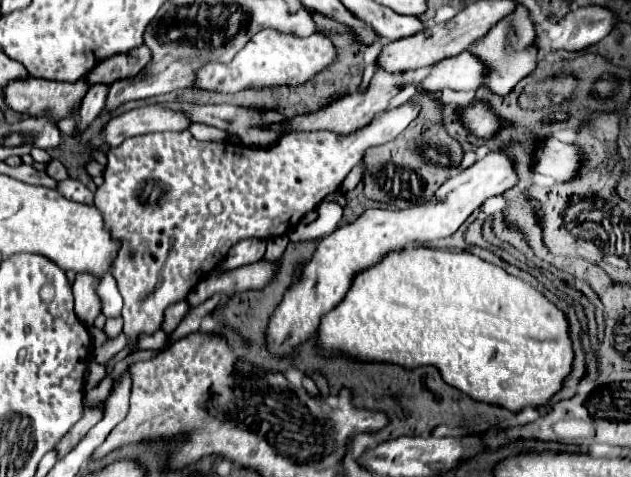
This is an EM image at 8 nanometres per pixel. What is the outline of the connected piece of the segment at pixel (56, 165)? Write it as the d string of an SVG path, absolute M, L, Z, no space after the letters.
M56 159L50 161L46 173L48 173L52 179L56 179L56 181L64 181L64 179L68 179L68 169L66 169L60 161L56 161Z

